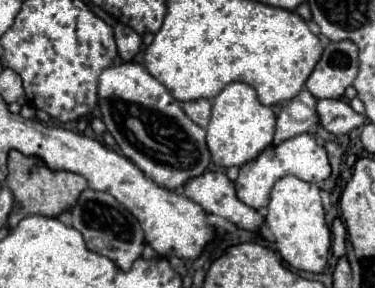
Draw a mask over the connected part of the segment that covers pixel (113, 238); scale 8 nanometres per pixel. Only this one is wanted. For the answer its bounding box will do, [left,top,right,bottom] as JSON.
[72,189,144,271]

